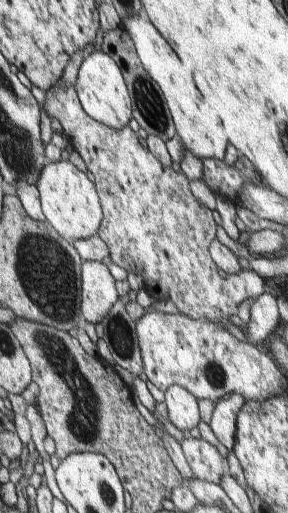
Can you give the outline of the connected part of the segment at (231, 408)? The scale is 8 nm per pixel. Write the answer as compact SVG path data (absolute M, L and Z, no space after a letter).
M230 395L214 404L215 408L209 423L212 433L228 450L235 447L239 412L247 401L244 395Z

